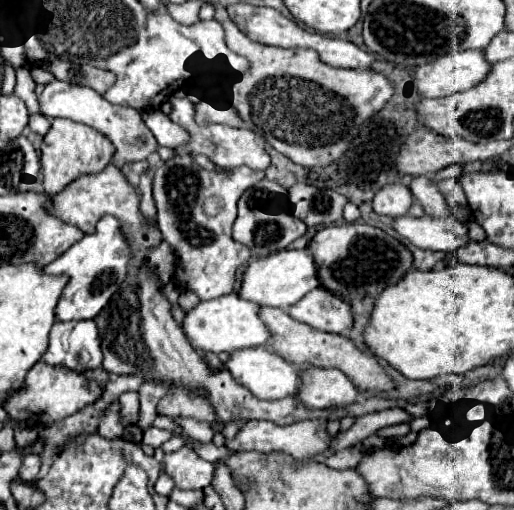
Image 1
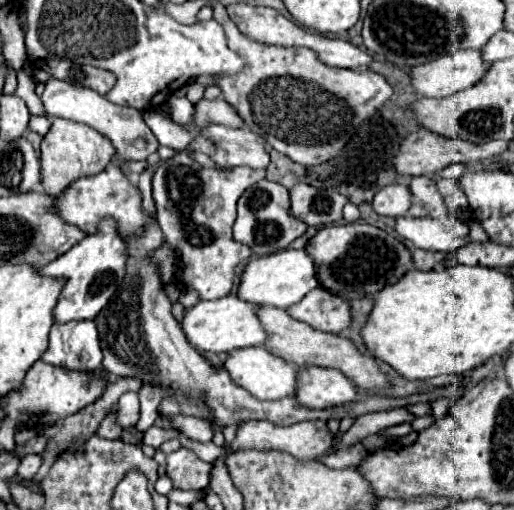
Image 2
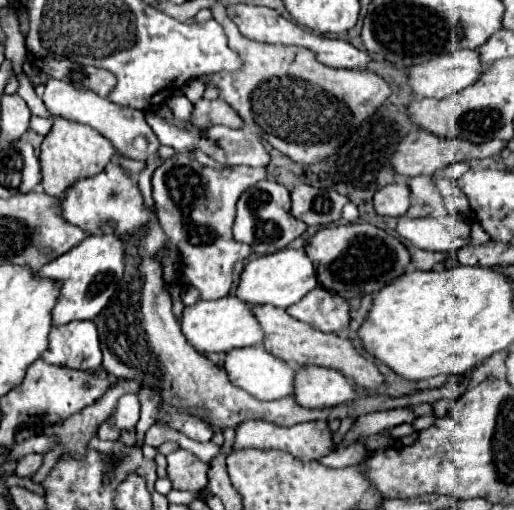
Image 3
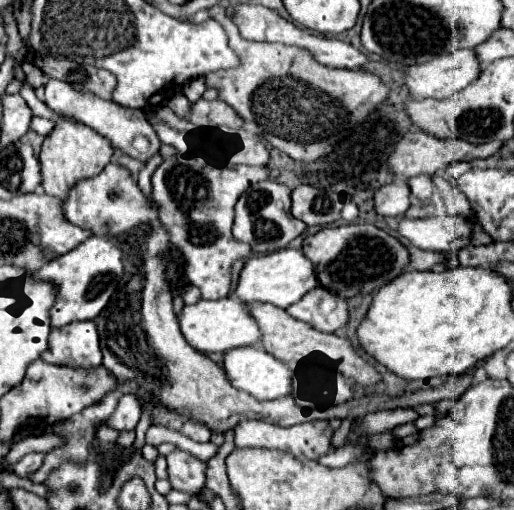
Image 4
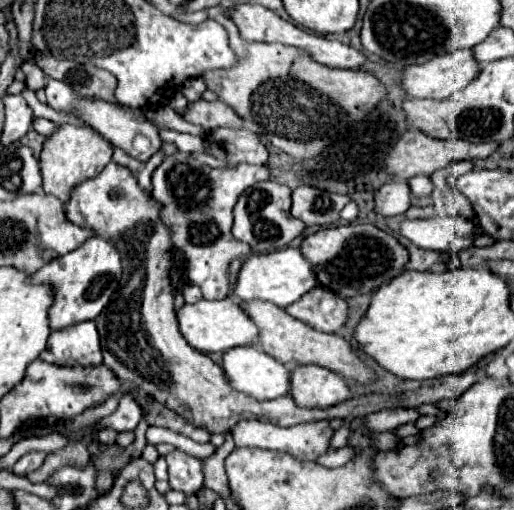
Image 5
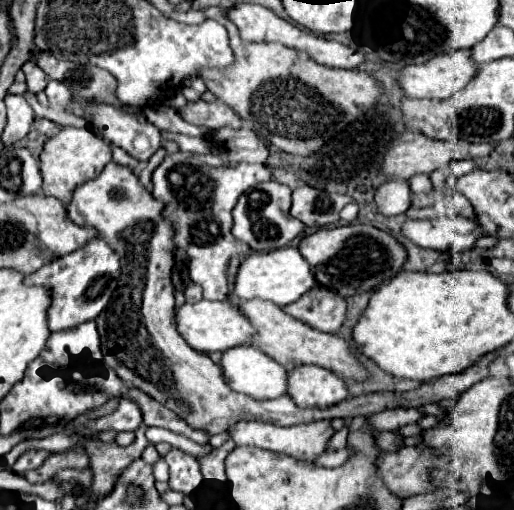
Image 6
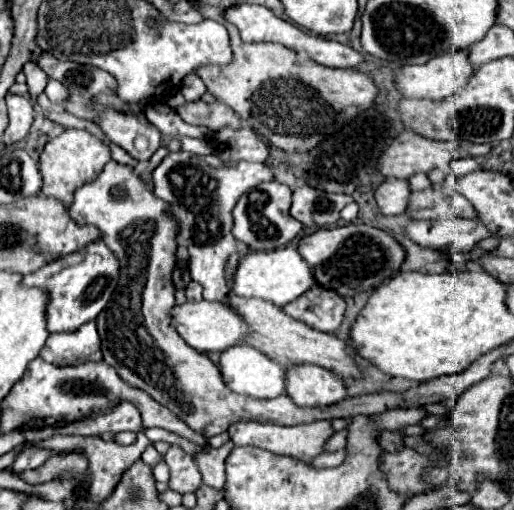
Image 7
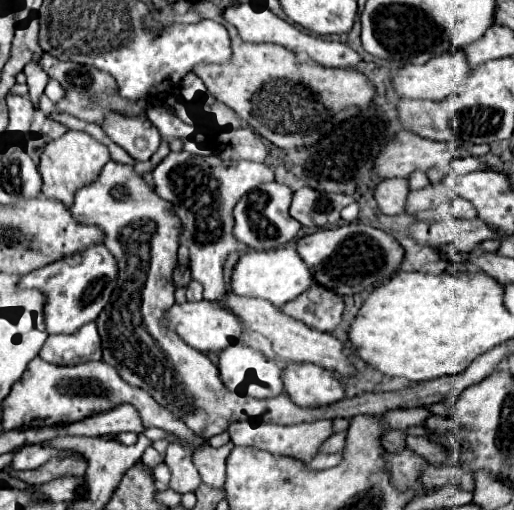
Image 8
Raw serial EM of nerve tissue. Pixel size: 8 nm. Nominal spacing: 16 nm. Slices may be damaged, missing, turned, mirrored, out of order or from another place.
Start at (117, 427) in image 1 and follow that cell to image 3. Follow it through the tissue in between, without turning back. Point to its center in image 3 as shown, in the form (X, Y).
(108, 432)

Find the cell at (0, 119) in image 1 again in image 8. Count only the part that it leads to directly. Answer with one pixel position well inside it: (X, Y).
(22, 111)

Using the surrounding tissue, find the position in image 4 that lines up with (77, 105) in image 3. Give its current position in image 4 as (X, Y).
(77, 105)

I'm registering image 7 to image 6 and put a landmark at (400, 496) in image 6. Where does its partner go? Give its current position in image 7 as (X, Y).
(400, 496)

